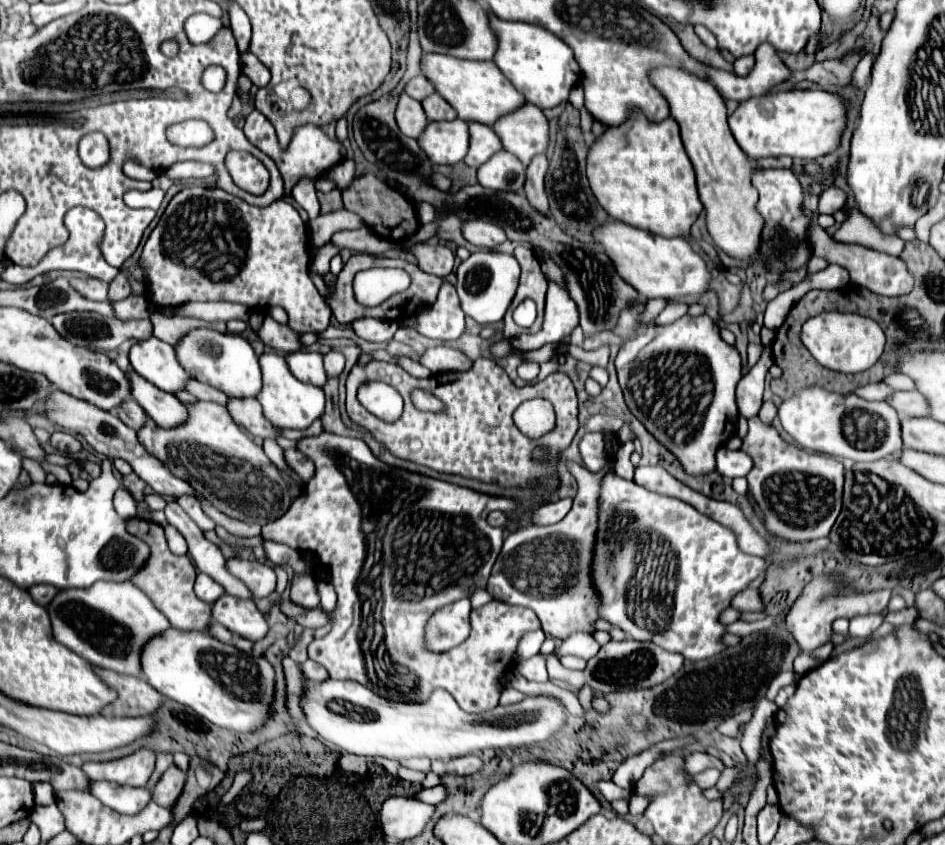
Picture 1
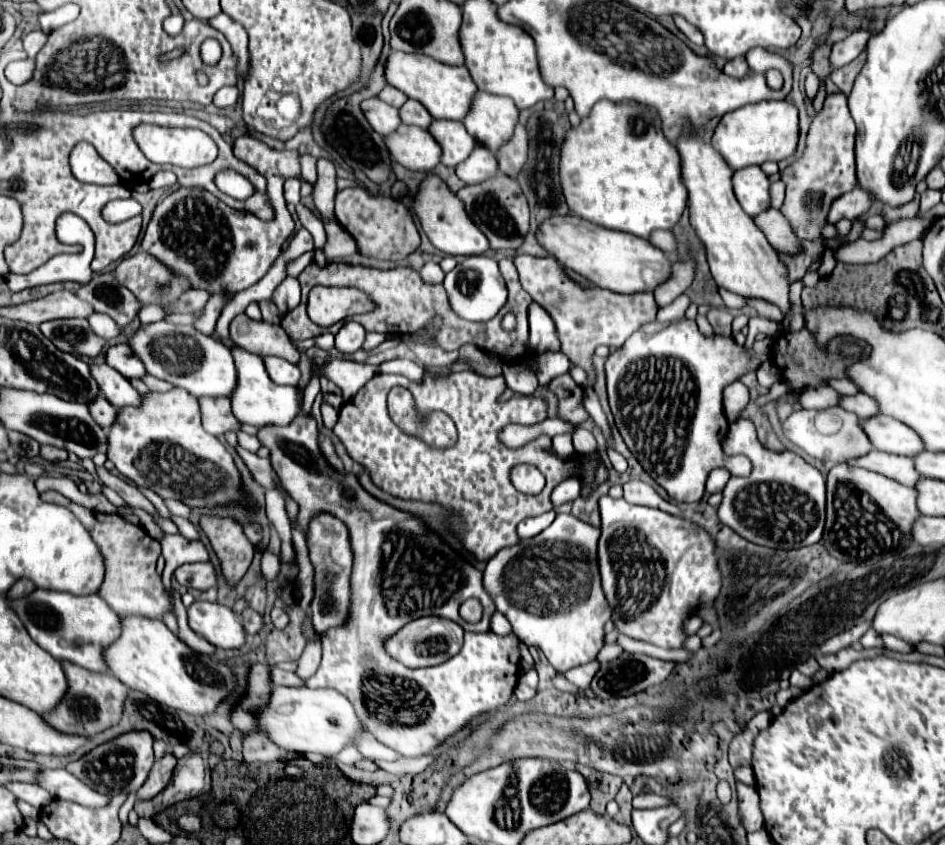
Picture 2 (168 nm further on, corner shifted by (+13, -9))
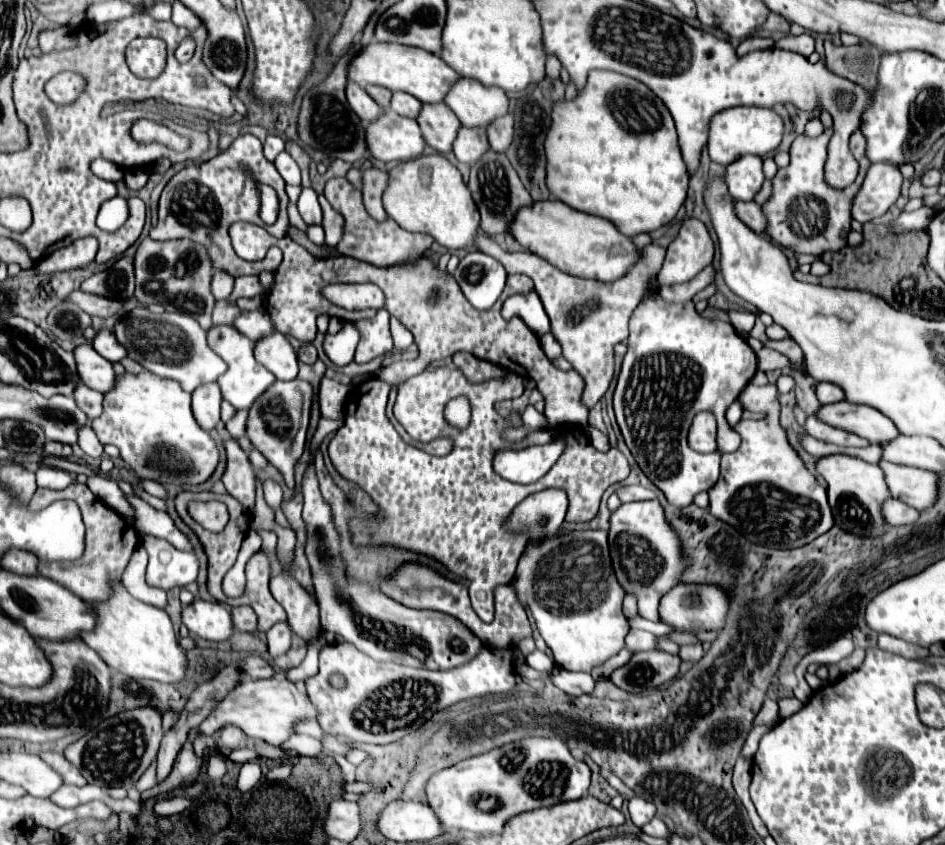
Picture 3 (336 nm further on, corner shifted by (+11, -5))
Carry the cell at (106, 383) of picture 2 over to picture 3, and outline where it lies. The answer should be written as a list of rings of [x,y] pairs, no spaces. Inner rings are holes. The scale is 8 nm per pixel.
[[[81,344],[73,350],[73,358],[77,362],[77,374],[83,384],[97,392],[109,392],[115,380],[115,372],[111,362],[99,356],[89,344]]]

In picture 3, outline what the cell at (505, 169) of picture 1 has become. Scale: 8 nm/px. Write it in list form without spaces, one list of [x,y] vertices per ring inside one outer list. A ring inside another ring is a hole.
[[[461,126],[457,132],[457,140],[453,142],[453,152],[459,162],[473,164],[489,150],[485,128],[465,128]]]

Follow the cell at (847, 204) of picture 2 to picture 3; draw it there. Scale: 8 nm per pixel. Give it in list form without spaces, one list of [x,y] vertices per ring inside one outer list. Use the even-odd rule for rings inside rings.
[[[891,162],[871,164],[867,178],[855,198],[853,218],[861,224],[883,216],[901,194],[903,176]]]

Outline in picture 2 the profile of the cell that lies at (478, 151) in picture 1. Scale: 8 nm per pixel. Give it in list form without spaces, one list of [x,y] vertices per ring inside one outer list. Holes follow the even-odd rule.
[[[435,120],[435,124],[431,124],[429,132],[435,136],[435,140],[439,140],[439,146],[443,148],[443,164],[445,166],[457,166],[463,160],[469,158],[469,154],[473,152],[473,148],[477,146],[477,142],[467,134],[465,126],[459,122],[451,122],[451,120]]]

